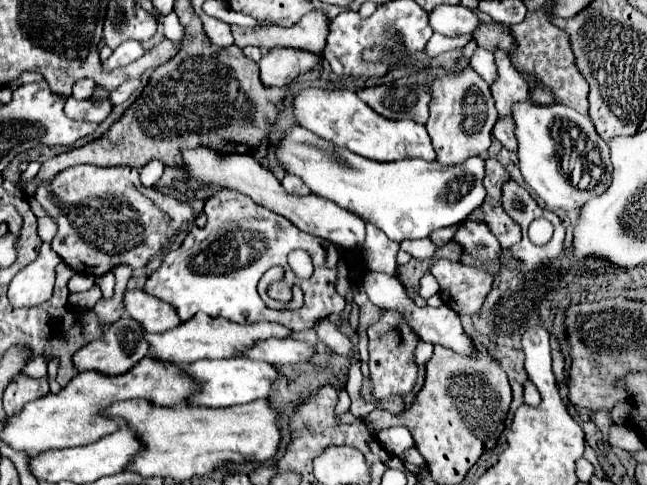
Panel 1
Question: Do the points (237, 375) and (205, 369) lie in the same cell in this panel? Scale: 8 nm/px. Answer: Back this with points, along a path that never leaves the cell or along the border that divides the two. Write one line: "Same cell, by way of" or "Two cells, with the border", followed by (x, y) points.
Same cell, by way of (221, 376)

